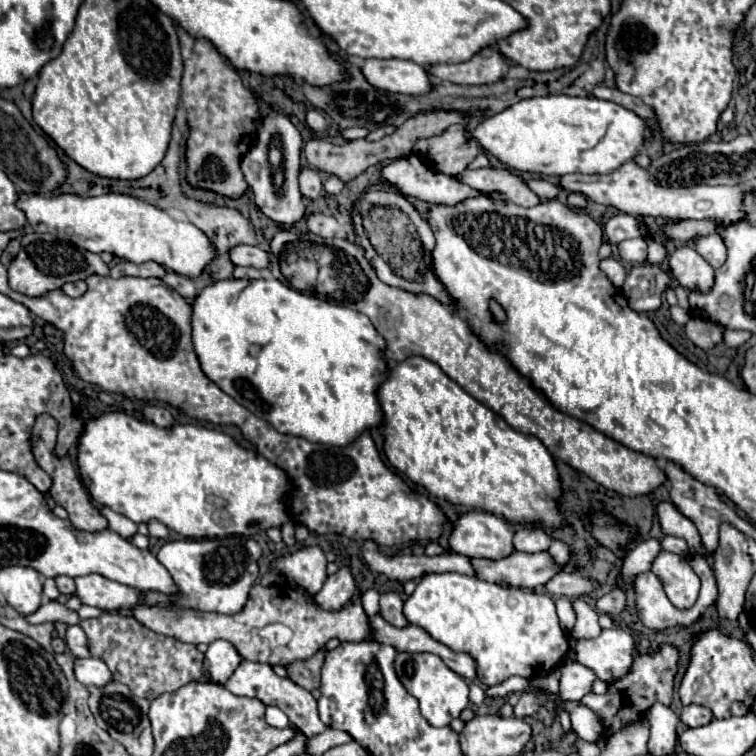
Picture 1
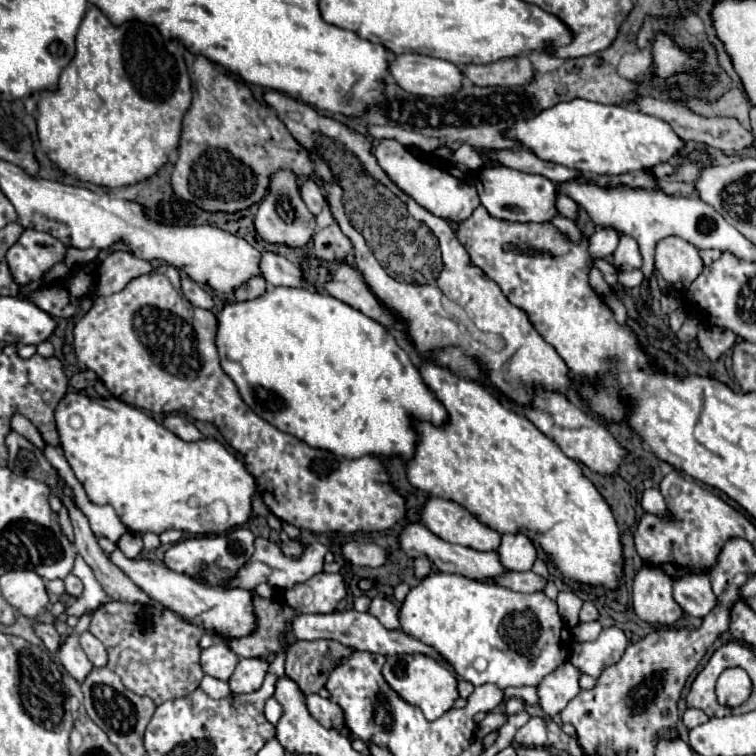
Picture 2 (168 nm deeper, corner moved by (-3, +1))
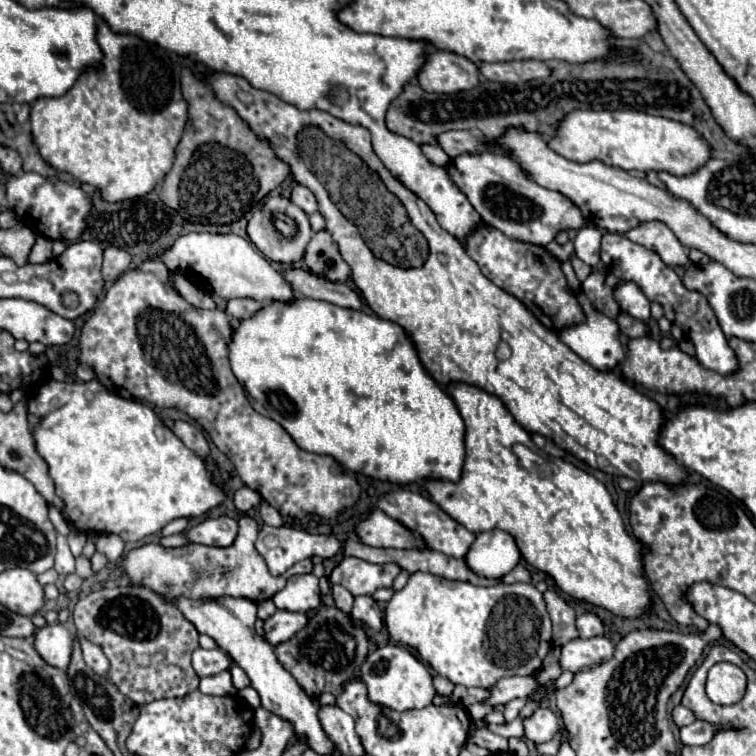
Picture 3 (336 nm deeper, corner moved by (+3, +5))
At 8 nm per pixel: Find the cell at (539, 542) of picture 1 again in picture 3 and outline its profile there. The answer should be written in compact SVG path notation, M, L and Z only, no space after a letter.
M495 528L479 532L463 560L477 576L501 578L519 564L521 554L513 536Z

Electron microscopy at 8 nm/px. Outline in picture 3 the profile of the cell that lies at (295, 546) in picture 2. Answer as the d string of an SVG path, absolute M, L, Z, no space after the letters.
M263 526L259 530L255 548L263 556L269 572L273 576L281 576L299 560L311 556L335 556L341 550L341 542L335 536L309 534L291 526Z

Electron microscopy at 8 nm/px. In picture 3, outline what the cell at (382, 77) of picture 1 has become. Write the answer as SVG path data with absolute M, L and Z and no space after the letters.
M429 52L425 66L417 76L421 88L427 92L461 92L477 88L479 84L479 66L465 56L455 52Z

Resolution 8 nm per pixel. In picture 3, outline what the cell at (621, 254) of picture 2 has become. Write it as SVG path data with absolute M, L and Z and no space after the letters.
M607 232L601 238L601 260L609 274L615 274L619 280L625 280L625 282L635 282L651 302L659 302L667 318L669 318L669 306L671 306L673 324L679 326L683 332L691 332L691 336L687 338L693 342L695 358L703 368L709 368L721 376L731 376L733 372L737 372L737 356L729 348L727 338L721 332L721 326L717 324L717 316L713 316L713 310L709 308L709 302L705 300L705 296L701 296L701 292L689 292L681 284L681 278L675 274L675 270L664 264L657 256L657 252L631 242L623 234Z

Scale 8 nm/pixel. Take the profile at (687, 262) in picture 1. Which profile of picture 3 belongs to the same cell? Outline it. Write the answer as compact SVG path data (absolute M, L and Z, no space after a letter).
M657 220L639 224L637 228L625 232L625 236L649 250L655 250L661 256L661 260L669 266L681 266L689 260L687 248L677 240L677 236L665 224Z

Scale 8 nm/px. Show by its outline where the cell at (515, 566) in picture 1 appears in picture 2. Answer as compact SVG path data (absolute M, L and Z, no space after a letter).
M409 524L403 530L403 534L399 536L399 540L401 540L401 550L405 550L411 558L427 556L441 572L461 574L461 576L473 578L473 580L493 580L495 576L507 574L507 568L503 568L503 564L499 564L499 556L495 556L495 552L475 552L473 548L449 544L445 540L439 540L439 536L435 536L431 530L427 530L421 524Z

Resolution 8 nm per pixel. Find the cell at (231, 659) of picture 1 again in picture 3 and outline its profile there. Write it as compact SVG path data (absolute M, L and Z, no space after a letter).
M197 648L193 652L193 668L197 672L199 678L205 678L205 676L215 676L223 670L227 670L231 666L231 660L229 656L215 648L215 650L203 650L203 648Z

